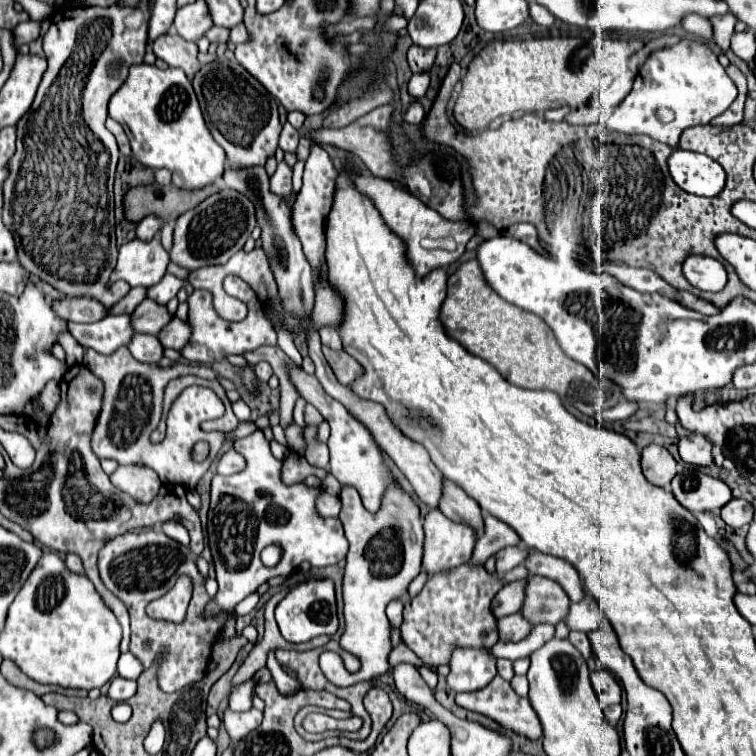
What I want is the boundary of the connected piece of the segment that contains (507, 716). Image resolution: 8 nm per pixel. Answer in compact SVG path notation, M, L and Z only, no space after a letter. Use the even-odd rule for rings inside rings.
M501 676L477 692L457 694L455 702L467 710L487 714L501 726L507 726L509 730L531 740L543 734L541 722L537 720L537 714L533 712L529 700L517 696L511 684L507 680L501 680Z

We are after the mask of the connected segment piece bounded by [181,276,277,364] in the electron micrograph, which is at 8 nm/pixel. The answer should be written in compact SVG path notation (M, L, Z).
M227 276L223 288L229 296L235 296L247 304L247 308L249 308L247 318L241 322L227 322L227 320L219 318L213 308L211 292L195 290L189 296L189 324L193 324L193 336L191 336L189 344L181 350L183 358L187 358L191 362L199 362L199 364L211 364L211 362L223 362L229 354L245 354L263 344L269 344L269 346L277 344L275 328L269 322L269 318L265 316L265 308L261 306L259 298L253 294L253 288L249 288L249 284L245 280L241 280L239 276Z

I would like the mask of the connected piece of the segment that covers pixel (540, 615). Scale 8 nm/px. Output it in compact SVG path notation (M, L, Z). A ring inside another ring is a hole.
M543 576L527 578L525 604L521 608L521 614L525 614L529 622L557 624L569 614L569 604L569 596L555 580Z

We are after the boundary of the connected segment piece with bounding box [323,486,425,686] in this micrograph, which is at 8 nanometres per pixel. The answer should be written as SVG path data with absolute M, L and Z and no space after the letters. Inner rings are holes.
M401 486L389 488L381 512L371 514L363 508L355 488L343 488L341 492L343 516L339 520L345 528L349 540L347 566L343 574L343 618L345 632L341 636L341 646L361 658L359 672L323 672L335 686L351 686L363 680L373 680L377 676L393 670L389 664L391 652L391 626L387 620L386 608L391 600L403 600L409 596L407 588L411 580L421 572L423 560L423 526L419 506L411 496L401 490Z

